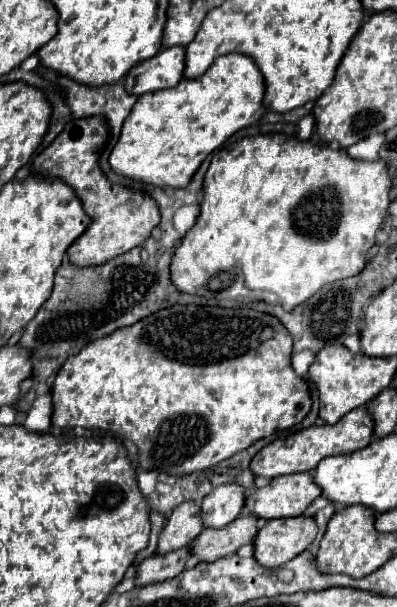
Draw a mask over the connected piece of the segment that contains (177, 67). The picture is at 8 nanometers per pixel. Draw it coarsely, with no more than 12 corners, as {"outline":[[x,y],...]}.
{"outline":[[184,46],[136,64],[126,92],[172,88],[184,76]]}

